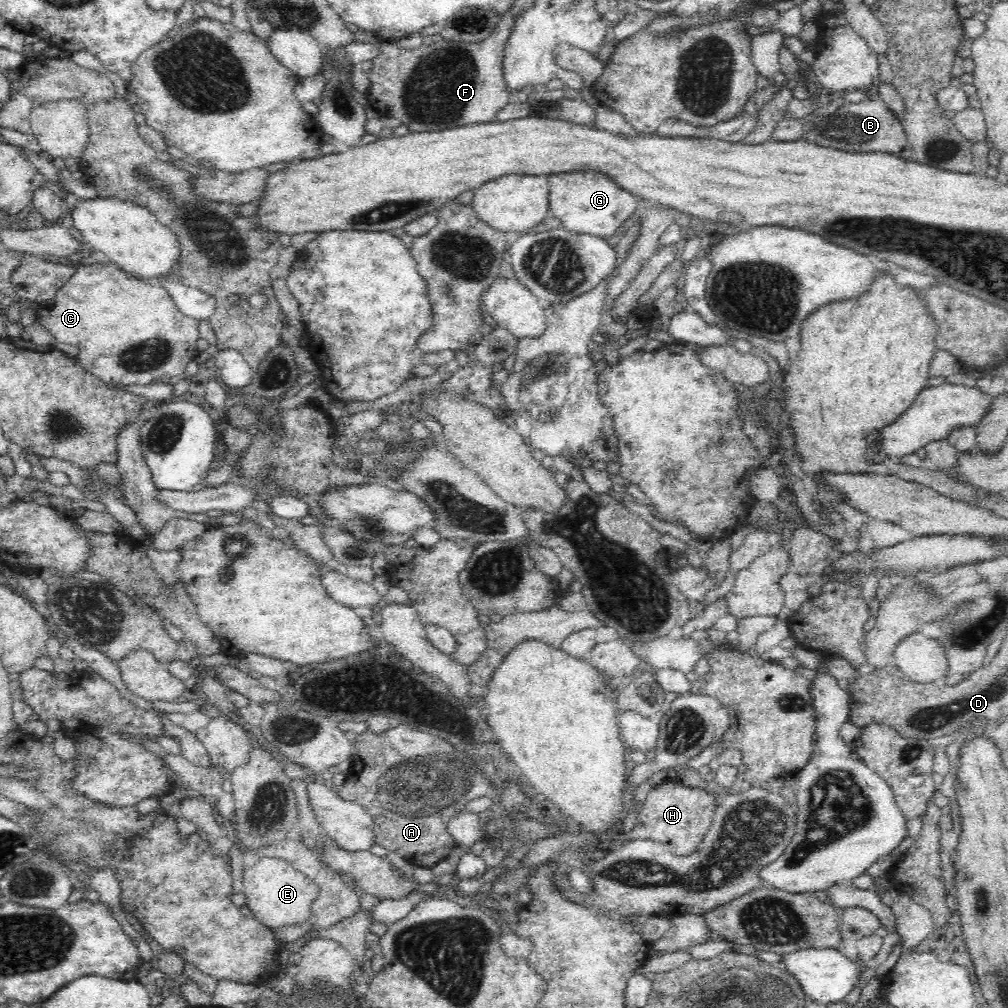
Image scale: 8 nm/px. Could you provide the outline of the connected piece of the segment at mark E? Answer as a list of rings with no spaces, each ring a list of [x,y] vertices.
[[[258,856],[253,866],[243,870],[242,892],[246,898],[245,905],[253,913],[252,916],[274,930],[306,923],[306,918],[310,915],[310,906],[318,896],[319,887],[287,860]]]

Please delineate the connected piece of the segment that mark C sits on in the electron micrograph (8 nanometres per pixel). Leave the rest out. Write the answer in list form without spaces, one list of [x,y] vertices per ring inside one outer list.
[[[114,262],[107,263],[97,263],[90,265],[78,264],[76,266],[74,274],[69,278],[68,282],[56,294],[38,305],[38,320],[44,328],[50,331],[50,334],[54,336],[59,343],[67,343],[68,345],[73,345],[76,347],[79,353],[79,360],[82,363],[82,367],[89,371],[94,377],[97,377],[101,382],[106,384],[118,384],[121,386],[130,386],[130,384],[146,384],[160,383],[160,382],[172,382],[176,376],[184,374],[188,364],[194,360],[194,356],[198,354],[196,352],[196,342],[200,339],[200,334],[198,334],[198,323],[200,320],[192,318],[191,316],[186,316],[178,307],[177,303],[174,302],[174,299],[171,297],[169,290],[157,282],[150,282],[144,279],[138,279],[125,273],[120,269]]]

